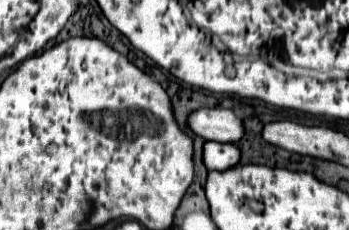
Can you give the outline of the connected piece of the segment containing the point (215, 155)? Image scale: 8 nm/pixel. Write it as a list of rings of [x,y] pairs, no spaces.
[[[206,141],[204,143],[204,163],[212,171],[224,171],[230,167],[236,167],[240,161],[240,149],[236,145],[228,143],[216,143],[216,141]]]

